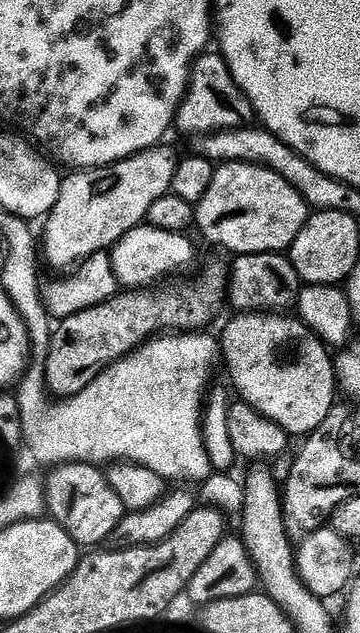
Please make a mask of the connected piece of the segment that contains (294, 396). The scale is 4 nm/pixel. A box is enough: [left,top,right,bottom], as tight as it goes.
[220,314,336,438]

